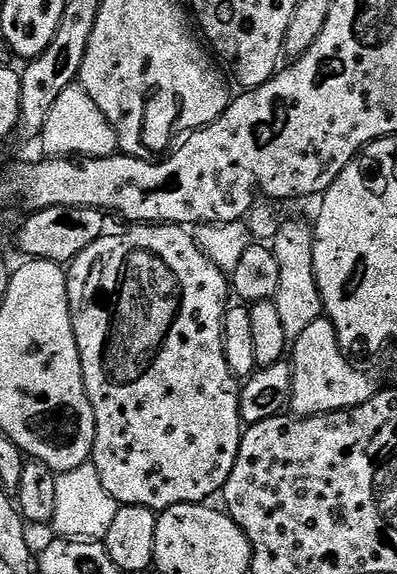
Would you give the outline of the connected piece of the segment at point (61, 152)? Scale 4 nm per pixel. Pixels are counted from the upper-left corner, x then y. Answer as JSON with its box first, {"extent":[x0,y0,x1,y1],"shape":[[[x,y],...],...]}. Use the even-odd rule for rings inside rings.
{"extent":[39,82,118,159],"shape":[[[79,82],[71,83],[62,89],[58,101],[54,101],[54,109],[50,109],[50,117],[46,117],[46,125],[42,129],[39,142],[49,156],[52,157],[83,157],[86,159],[101,159],[107,155],[115,155],[118,151],[116,134],[106,121],[102,109],[94,105],[90,93],[80,86]]]}

